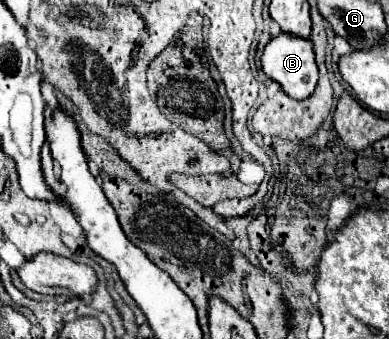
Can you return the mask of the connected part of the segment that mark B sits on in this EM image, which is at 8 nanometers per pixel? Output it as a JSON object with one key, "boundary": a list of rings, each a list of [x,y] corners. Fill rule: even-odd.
{"boundary":[[[280,34],[278,38],[272,38],[262,54],[262,70],[264,74],[278,82],[280,88],[294,100],[304,100],[306,96],[312,96],[316,82],[318,82],[318,66],[314,62],[314,50],[312,42],[304,38],[296,38],[292,34]]]}

